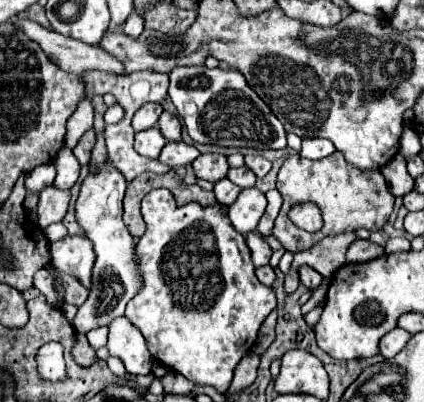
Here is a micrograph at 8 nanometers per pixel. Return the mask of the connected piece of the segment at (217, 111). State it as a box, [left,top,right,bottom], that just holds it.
[169,67,285,149]

